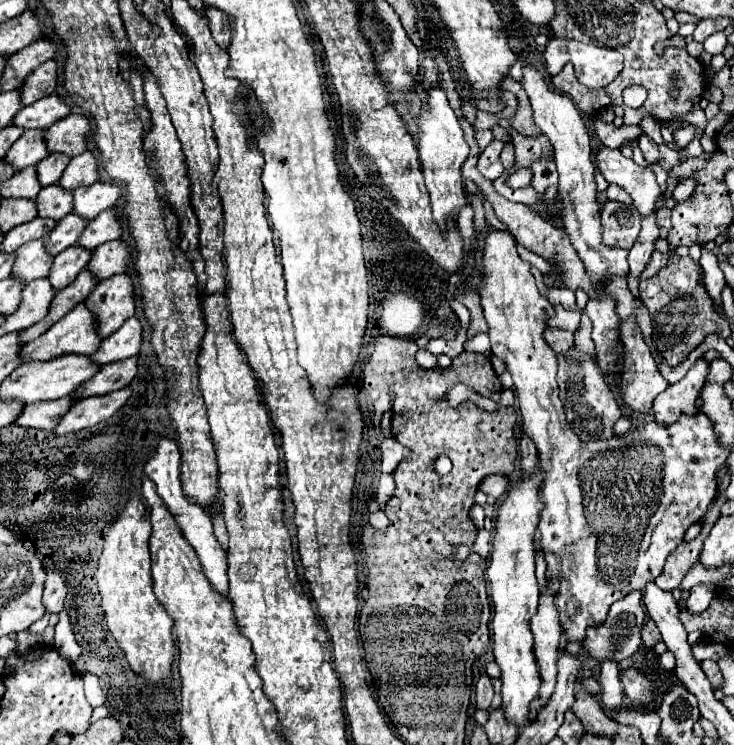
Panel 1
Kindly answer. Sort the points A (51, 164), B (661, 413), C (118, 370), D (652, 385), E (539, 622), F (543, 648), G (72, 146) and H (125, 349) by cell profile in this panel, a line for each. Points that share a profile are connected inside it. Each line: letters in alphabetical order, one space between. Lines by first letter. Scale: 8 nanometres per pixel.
A
B
C
D
E F
G
H

